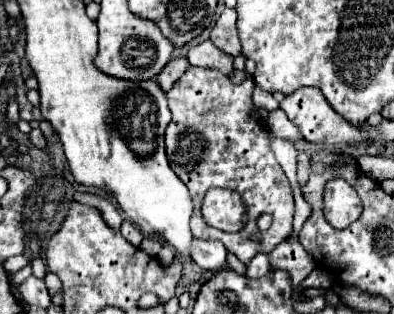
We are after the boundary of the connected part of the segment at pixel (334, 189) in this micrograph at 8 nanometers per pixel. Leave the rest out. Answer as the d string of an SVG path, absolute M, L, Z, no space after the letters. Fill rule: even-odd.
M332 179L324 189L324 215L336 229L348 227L362 213L362 201L344 179Z

